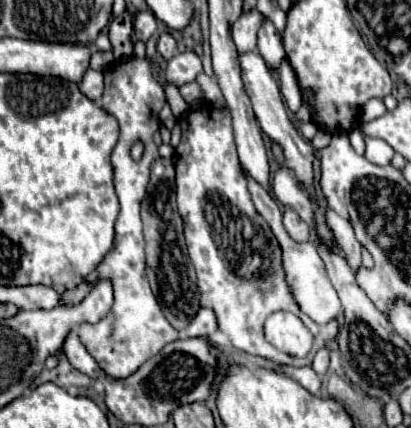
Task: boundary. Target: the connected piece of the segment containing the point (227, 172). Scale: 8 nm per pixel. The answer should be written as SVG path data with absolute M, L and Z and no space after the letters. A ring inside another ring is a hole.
M198 107L190 111L186 117L180 121L182 127L182 139L180 145L176 147L176 195L178 195L178 211L184 221L184 237L186 237L186 247L190 261L196 269L198 277L198 291L200 291L200 305L208 307L216 313L218 319L218 329L232 341L232 345L240 351L260 355L264 359L270 359L274 363L286 363L286 365L296 365L304 367L312 363L312 357L316 355L318 349L326 345L326 339L336 339L338 335L338 319L334 317L326 325L316 325L310 317L298 311L298 305L292 301L292 293L284 281L284 271L280 265L280 245L276 237L272 235L268 223L260 217L256 211L250 191L246 185L246 177L242 173L238 153L236 153L236 143L232 135L232 115L228 107ZM274 311L290 311L296 317L302 319L302 323L312 331L314 335L314 345L312 351L304 359L294 359L282 351L278 351L272 343L266 341L264 337L264 321L274 313Z

